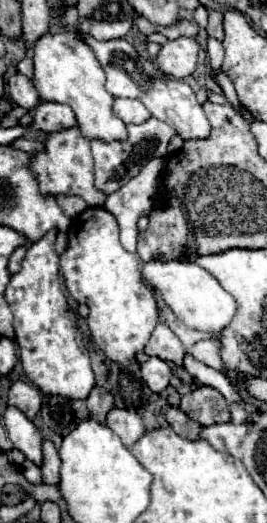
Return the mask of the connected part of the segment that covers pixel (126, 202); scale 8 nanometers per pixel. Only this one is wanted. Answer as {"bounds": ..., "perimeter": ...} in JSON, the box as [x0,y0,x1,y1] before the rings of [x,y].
{"bounds":[104,159,164,251],"perimeter":[[[150,159],[142,167],[138,177],[130,179],[122,189],[118,189],[118,193],[112,193],[104,203],[104,209],[114,211],[114,217],[120,225],[120,243],[124,243],[124,247],[130,251],[134,251],[138,235],[138,217],[150,213],[152,209],[162,167],[164,159]]]}

